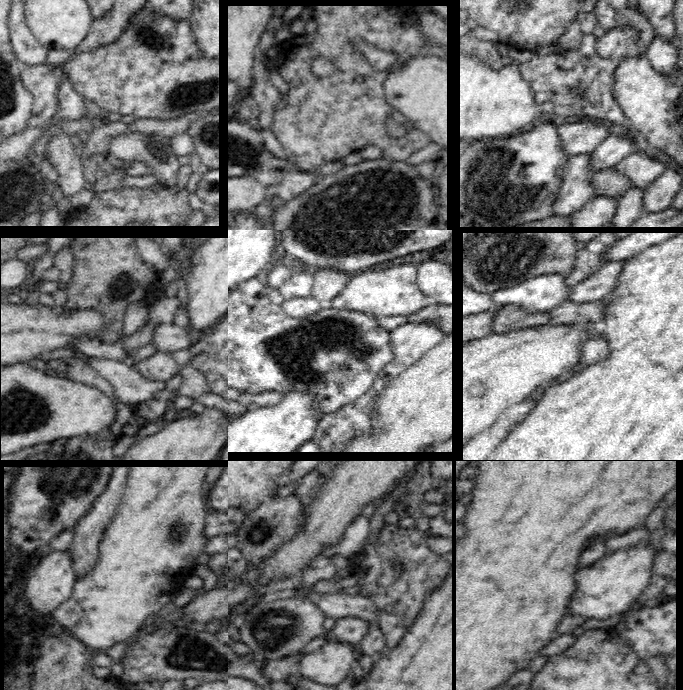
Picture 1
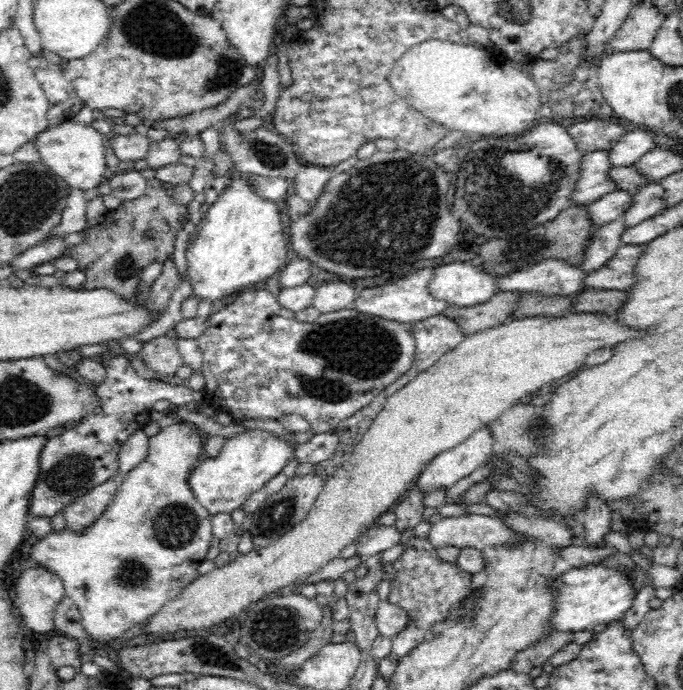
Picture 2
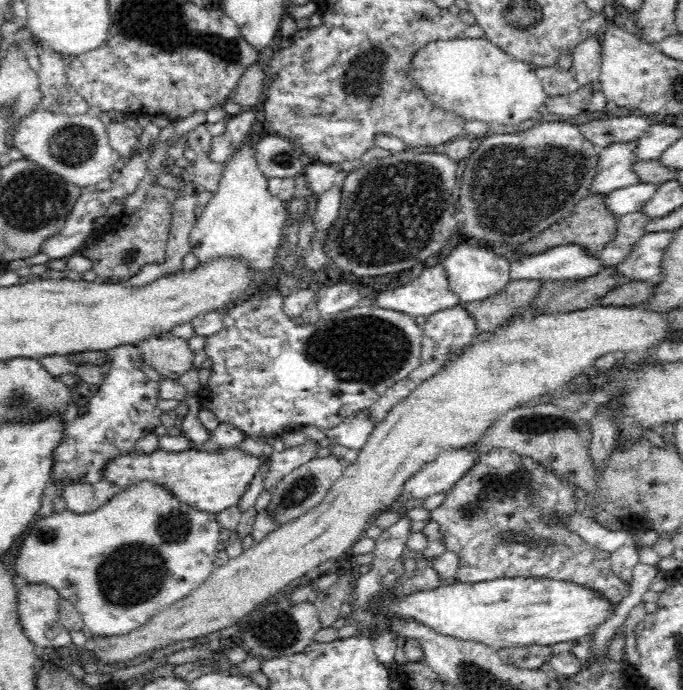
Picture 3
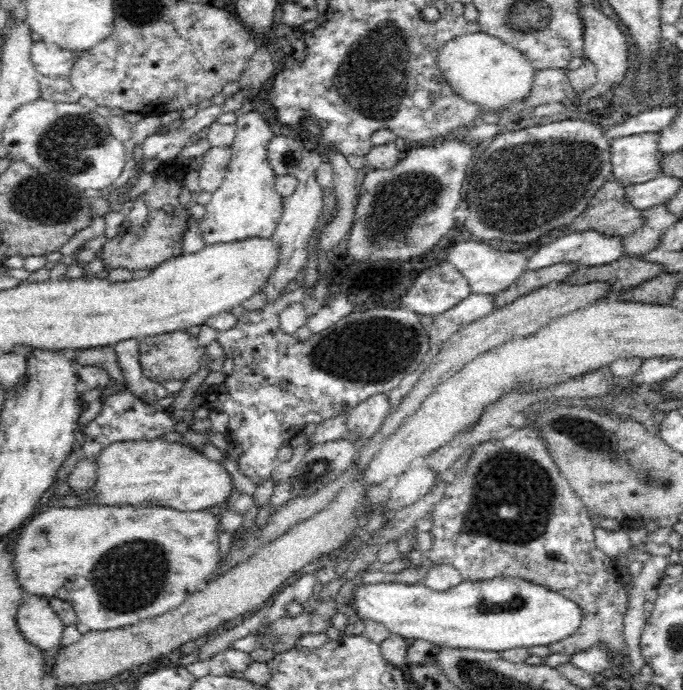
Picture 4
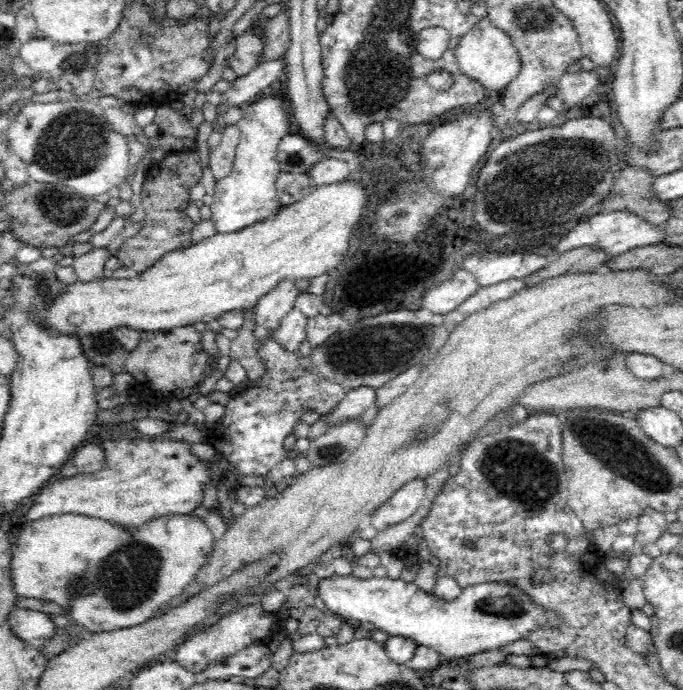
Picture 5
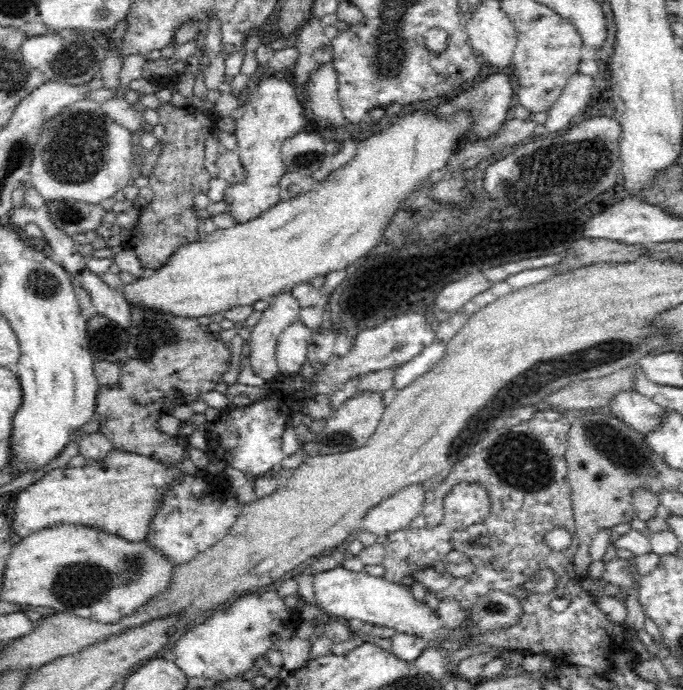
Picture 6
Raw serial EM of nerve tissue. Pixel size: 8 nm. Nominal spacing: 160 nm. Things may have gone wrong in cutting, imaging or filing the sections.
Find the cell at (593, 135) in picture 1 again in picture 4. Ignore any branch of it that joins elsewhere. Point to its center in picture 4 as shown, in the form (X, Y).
(657, 120)

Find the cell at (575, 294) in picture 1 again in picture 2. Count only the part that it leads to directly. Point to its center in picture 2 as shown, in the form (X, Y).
(618, 274)

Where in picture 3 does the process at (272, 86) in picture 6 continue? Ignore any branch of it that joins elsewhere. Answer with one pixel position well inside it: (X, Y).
(243, 221)

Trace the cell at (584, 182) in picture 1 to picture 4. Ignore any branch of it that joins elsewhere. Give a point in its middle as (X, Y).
(636, 159)

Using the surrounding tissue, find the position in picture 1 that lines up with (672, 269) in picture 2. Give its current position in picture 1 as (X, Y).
(679, 272)

